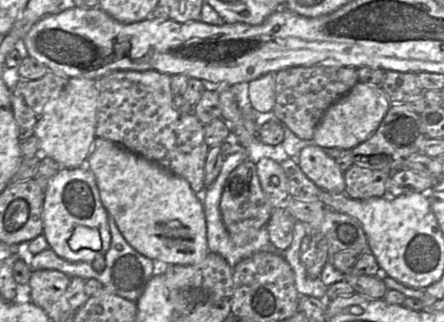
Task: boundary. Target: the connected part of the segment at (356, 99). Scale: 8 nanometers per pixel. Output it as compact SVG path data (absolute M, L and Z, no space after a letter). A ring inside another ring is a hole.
M358 82L325 111L315 128L313 143L323 149L351 150L374 134L391 105L382 87Z

